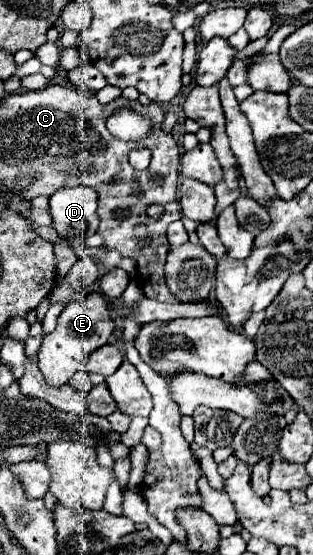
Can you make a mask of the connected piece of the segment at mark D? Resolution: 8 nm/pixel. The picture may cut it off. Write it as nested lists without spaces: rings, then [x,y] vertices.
[[[64,187],[50,197],[52,225],[72,249],[84,247],[84,237],[98,231],[98,193],[92,187]]]

